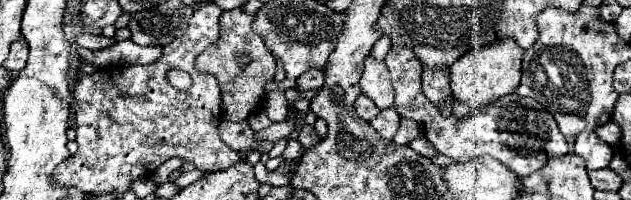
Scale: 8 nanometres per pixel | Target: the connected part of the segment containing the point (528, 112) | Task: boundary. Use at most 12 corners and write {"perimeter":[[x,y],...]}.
{"perimeter":[[390,49],[394,109],[438,153],[490,155],[518,175],[552,155],[552,115],[512,93],[464,119],[422,95],[422,65]]}

